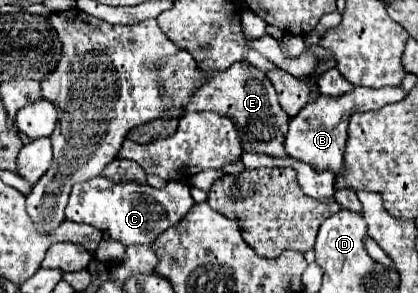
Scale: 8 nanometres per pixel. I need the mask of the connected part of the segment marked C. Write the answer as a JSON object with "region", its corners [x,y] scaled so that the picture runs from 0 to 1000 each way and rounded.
{"region":[[[227,601],[208,621],[175,635],[165,696],[156,710],[160,751],[218,765],[237,785],[256,785],[266,812],[304,833],[361,833],[400,778],[419,771],[462,703],[452,635],[428,614],[400,621],[390,642],[366,642],[337,621],[270,621],[251,601]]]}

